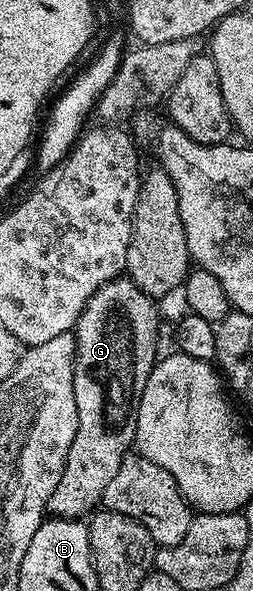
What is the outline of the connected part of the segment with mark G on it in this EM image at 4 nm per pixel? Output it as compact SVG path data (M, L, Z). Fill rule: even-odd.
M119 278L100 286L80 314L73 330L78 425L76 438L68 446L64 474L60 474L56 490L52 490L48 505L51 517L89 517L102 504L104 490L120 470L120 462L134 448L140 398L159 355L158 308L154 304L155 297L144 294L136 282Z

